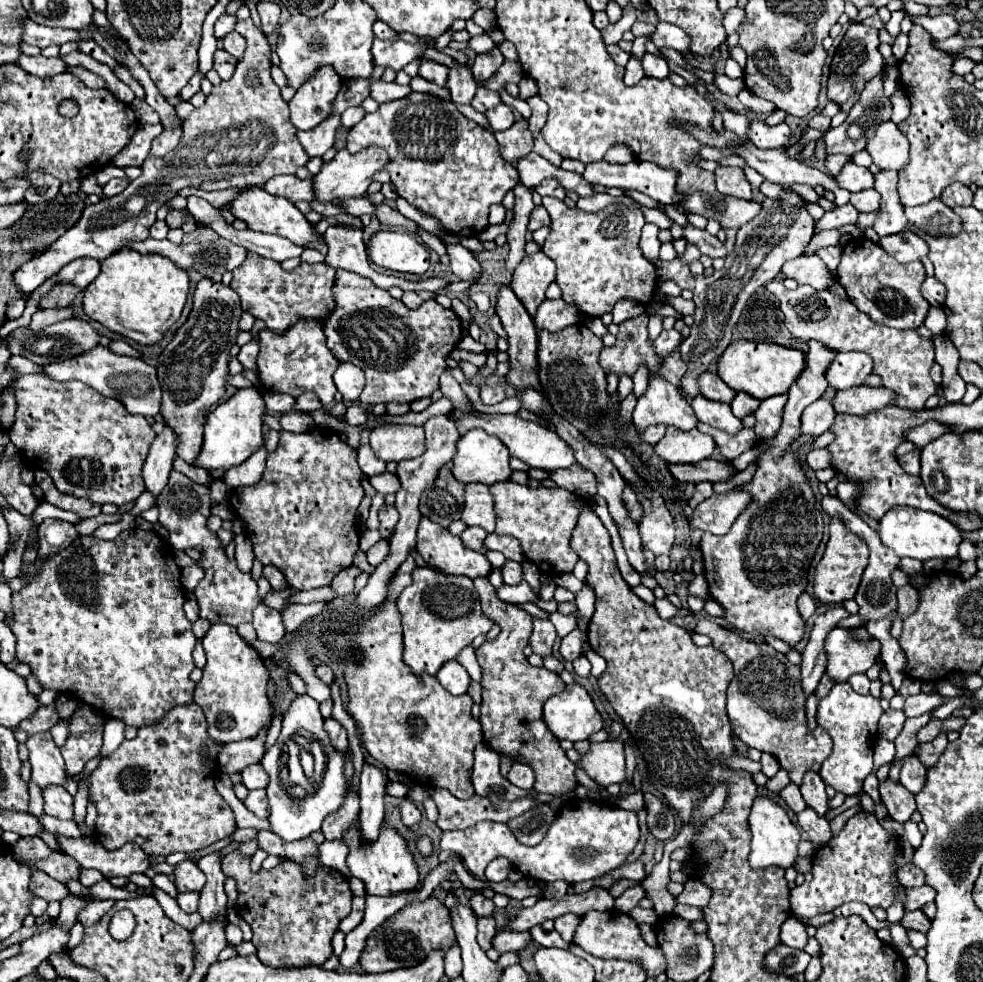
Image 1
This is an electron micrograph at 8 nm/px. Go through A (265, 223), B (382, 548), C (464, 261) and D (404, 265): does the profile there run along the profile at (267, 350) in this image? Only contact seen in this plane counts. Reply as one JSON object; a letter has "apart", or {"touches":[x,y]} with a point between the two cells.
{"A":"apart","B":"apart","C":"apart","D":"apart"}

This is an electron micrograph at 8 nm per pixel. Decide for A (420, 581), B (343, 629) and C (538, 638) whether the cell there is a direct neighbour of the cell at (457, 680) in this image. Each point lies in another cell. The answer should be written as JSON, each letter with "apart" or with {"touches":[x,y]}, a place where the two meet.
{"A":{"touches":[442,665]},"B":{"touches":[446,689]},"C":"apart"}

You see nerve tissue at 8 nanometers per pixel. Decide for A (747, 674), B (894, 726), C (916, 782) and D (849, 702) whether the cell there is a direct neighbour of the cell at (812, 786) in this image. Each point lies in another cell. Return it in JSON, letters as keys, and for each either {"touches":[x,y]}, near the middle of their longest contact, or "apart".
{"A":{"touches":[805,773]},"B":"apart","C":"apart","D":{"touches":[822,778]}}

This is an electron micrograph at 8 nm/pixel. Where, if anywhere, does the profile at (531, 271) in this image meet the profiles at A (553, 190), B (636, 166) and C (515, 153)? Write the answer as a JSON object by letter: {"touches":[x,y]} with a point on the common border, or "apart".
{"A":"apart","B":"apart","C":"apart"}

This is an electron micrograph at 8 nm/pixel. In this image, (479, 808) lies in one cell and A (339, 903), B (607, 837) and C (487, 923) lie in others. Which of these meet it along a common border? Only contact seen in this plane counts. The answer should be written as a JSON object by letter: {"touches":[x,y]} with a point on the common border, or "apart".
{"A":"apart","B":{"touches":[474,824]},"C":"apart"}

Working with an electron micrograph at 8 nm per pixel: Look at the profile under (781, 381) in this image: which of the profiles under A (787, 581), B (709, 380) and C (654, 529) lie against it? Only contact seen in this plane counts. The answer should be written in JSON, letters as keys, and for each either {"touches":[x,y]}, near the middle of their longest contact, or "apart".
{"A":{"touches":[799,375]},"B":{"touches":[726,383]},"C":"apart"}

